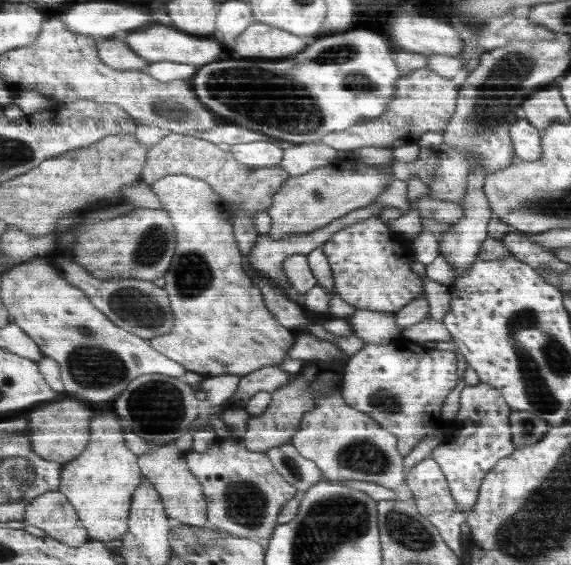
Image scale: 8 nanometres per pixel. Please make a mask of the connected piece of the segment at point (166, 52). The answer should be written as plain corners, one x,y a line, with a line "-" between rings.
151,25
127,35
127,43
150,63
173,61
187,65
205,65
221,55
215,41
187,35
167,25

